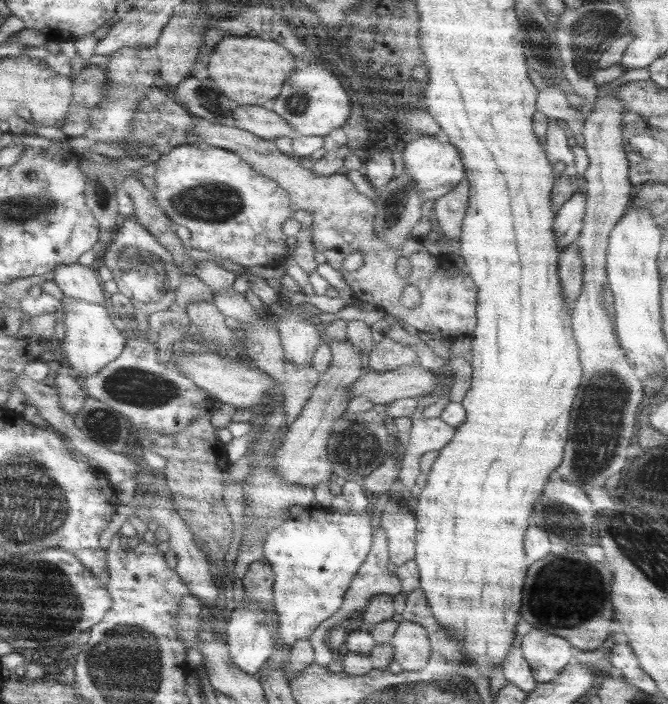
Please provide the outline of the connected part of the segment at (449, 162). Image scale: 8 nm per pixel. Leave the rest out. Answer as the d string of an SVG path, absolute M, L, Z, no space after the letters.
M420 136L408 144L400 145L400 148L405 172L410 173L412 183L418 189L423 203L442 198L465 179L466 170L460 160L460 153L442 136Z

